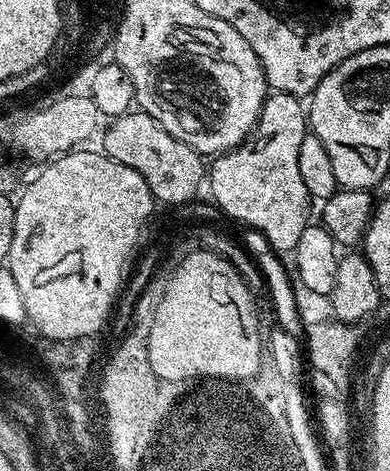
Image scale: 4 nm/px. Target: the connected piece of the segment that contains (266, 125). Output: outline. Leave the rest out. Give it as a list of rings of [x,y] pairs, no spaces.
[[[282,91],[270,94],[245,142],[216,156],[207,171],[207,191],[209,187],[214,201],[231,218],[246,223],[246,228],[261,231],[278,253],[297,247],[303,229],[311,223],[311,200],[299,174],[299,145],[306,133],[307,111],[302,100]]]

